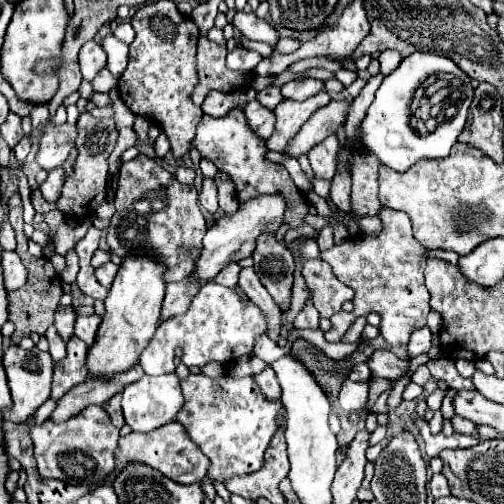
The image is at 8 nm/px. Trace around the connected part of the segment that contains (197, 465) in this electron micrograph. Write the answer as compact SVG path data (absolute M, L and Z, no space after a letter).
M171 421L171 423L165 423L161 427L157 427L155 431L149 431L149 433L129 433L125 437L119 439L119 449L115 453L117 457L117 465L115 465L115 471L105 477L107 479L113 479L113 475L117 475L117 469L121 469L123 465L127 465L129 461L141 461L141 463L147 463L155 469L159 469L165 477L177 481L177 483L195 483L195 481L201 481L207 473L207 467L209 467L209 459L203 455L203 451L193 445L193 441L189 439L189 435L185 433L185 427L177 421Z

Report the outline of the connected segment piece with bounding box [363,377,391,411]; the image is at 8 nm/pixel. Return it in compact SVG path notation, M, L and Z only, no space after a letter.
M371 377L371 379L369 379L369 399L367 399L363 411L369 411L369 409L375 405L377 397L379 397L383 391L387 391L389 387L391 387L391 381L389 381L389 379L377 379L377 377Z

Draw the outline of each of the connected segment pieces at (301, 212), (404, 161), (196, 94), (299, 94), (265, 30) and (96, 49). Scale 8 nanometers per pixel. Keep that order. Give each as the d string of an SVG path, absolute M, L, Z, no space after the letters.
M241 107L231 109L221 119L203 115L203 119L197 127L197 139L193 139L193 147L199 151L199 155L203 159L213 161L219 171L223 171L231 177L231 181L235 183L239 207L259 195L281 195L285 199L285 207L287 207L285 215L283 215L283 223L287 223L291 229L297 229L305 223L305 215L309 213L307 199L293 185L289 173L283 167L267 167L265 165L265 153L269 151L265 145L265 139L261 139L253 133Z
M413 53L413 55L405 57L401 61L401 65L383 79L381 87L375 93L375 101L371 103L365 119L359 125L359 137L357 137L359 155L371 155L381 165L385 165L397 173L405 173L421 157L439 159L439 157L449 155L451 147L457 143L457 137L463 131L463 125L467 121L469 101L465 101L465 105L459 105L457 117L453 117L453 121L445 121L445 125L437 125L437 129L433 133L420 136L418 133L413 133L413 129L409 129L413 89L417 89L417 85L421 81L425 81L425 77L431 77L437 73L454 75L457 79L461 79L462 83L465 82L465 89L469 89L471 79L451 59L433 55L433 53Z
M205 37L199 39L197 45L197 77L199 83L191 93L191 101L201 105L209 91L235 91L237 87L245 87L255 77L253 73L233 73L225 67L225 45L217 45Z
M293 79L281 87L281 93L285 99L305 101L323 89L325 89L323 81L319 81L319 79Z
M237 11L231 25L247 39L251 41L265 41L271 47L275 47L279 35L277 31L265 21L265 19L257 19L255 13L245 13L245 11Z
M97 41L85 43L85 47L79 51L79 65L81 65L83 79L93 81L93 77L107 65L107 55L103 47Z

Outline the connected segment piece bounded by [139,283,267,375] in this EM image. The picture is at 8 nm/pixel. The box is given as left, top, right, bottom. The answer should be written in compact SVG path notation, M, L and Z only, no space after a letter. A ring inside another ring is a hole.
M209 283L205 285L205 289L197 293L197 297L193 297L185 315L177 315L159 323L153 341L141 353L139 365L147 375L163 375L169 373L169 370L170 373L175 372L175 350L178 347L183 349L183 363L187 367L191 365L203 367L209 361L229 363L241 355L249 355L255 337L265 331L267 331L265 313L253 301L243 299L231 287ZM163 327L165 327L165 337L163 337Z

